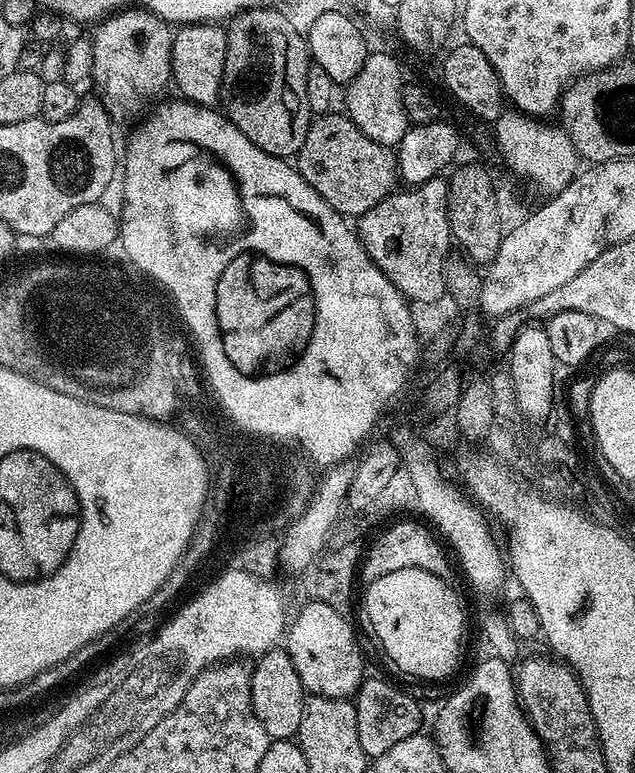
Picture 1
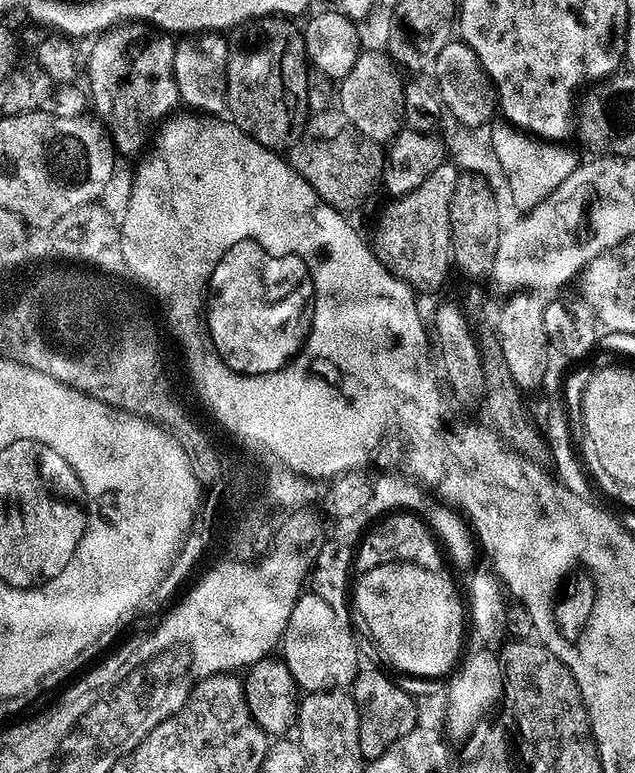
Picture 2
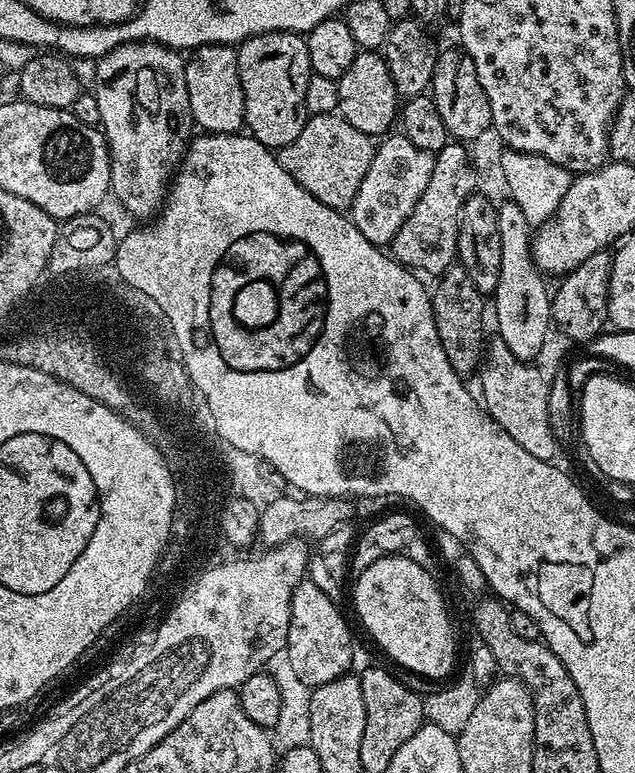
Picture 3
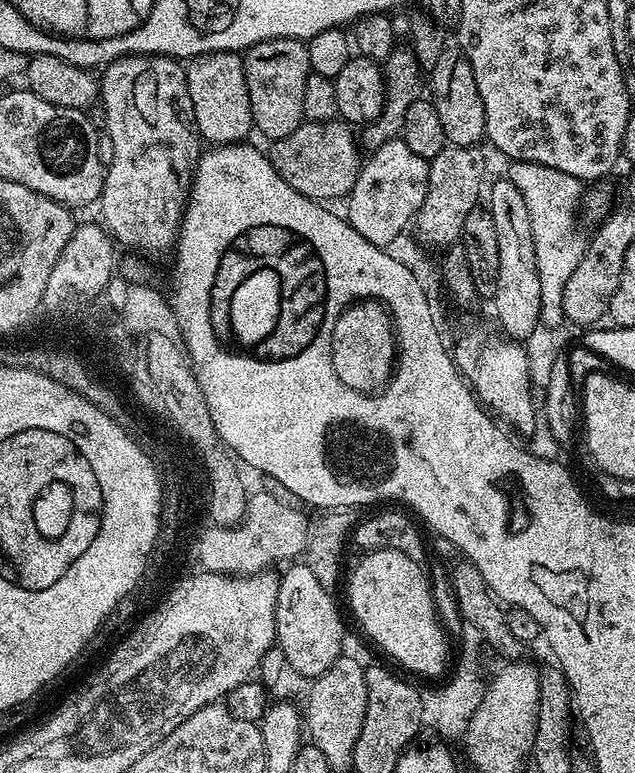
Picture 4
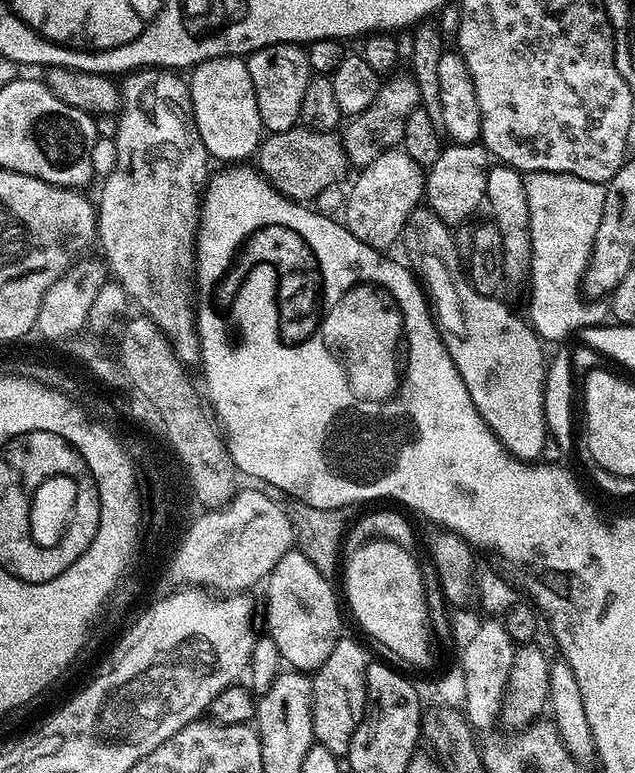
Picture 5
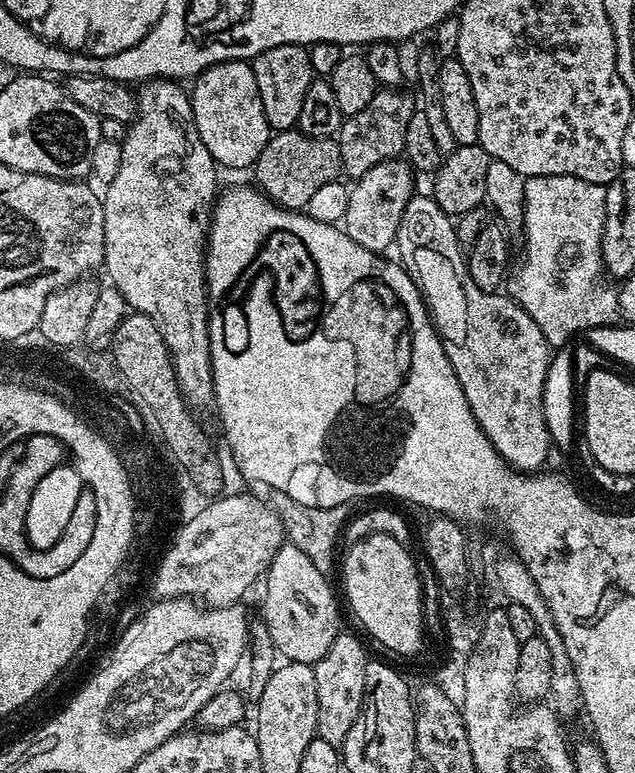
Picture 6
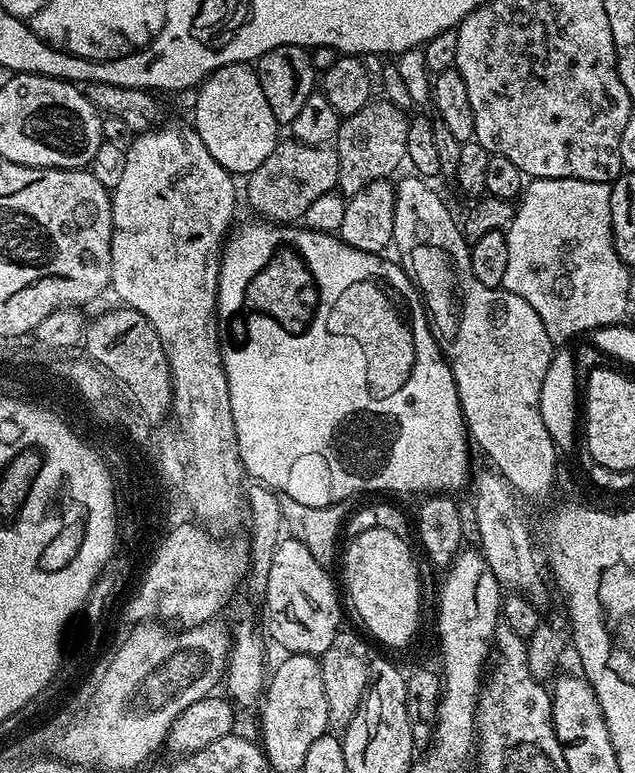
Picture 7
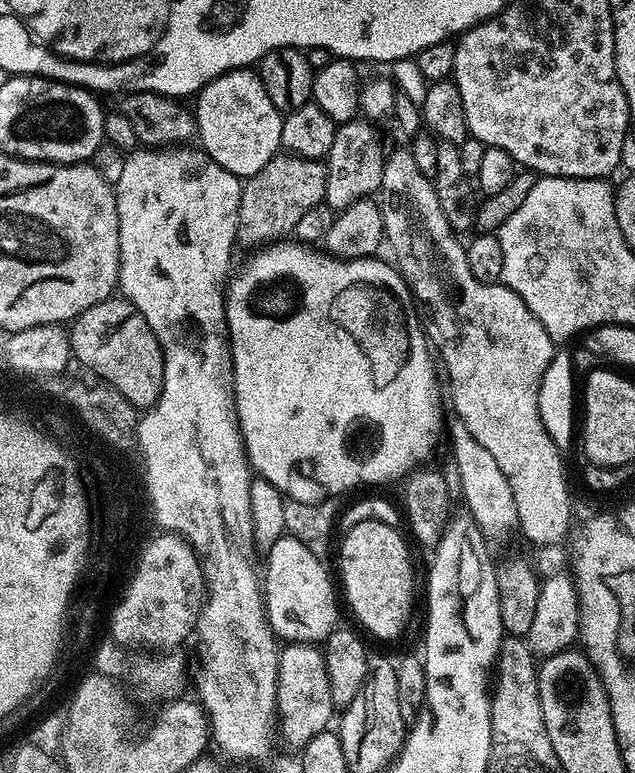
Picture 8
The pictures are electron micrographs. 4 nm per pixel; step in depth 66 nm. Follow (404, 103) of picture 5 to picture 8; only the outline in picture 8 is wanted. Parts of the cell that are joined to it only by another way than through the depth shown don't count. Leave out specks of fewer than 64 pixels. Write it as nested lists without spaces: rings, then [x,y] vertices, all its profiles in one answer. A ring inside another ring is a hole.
[[[357,118],[337,127],[334,134],[334,146],[330,146],[326,157],[328,177],[324,195],[324,204],[332,207],[333,210],[345,208],[354,202],[379,193],[386,147],[384,148],[383,142],[380,141],[379,130],[372,124],[375,123],[364,118]]]

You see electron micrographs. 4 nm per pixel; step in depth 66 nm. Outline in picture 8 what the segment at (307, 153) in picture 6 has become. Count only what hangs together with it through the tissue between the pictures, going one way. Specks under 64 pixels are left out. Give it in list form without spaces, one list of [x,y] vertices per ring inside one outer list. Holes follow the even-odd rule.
[[[277,154],[273,156],[258,174],[247,177],[240,189],[240,230],[238,240],[243,244],[256,244],[252,246],[267,246],[273,242],[285,239],[287,232],[292,232],[304,220],[304,215],[311,208],[321,207],[324,204],[326,194],[327,167],[321,161],[307,160],[301,156],[291,154]]]

